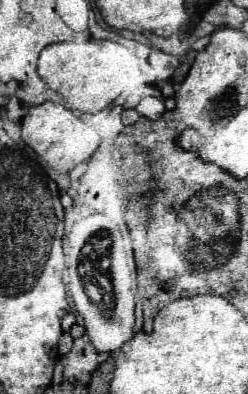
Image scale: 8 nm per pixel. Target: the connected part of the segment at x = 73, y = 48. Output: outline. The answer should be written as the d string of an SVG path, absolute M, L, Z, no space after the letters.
M78 34L72 40L48 44L40 52L38 72L52 90L60 92L72 104L72 108L80 112L98 112L120 96L130 78L138 74L138 58L130 48L114 40Z

